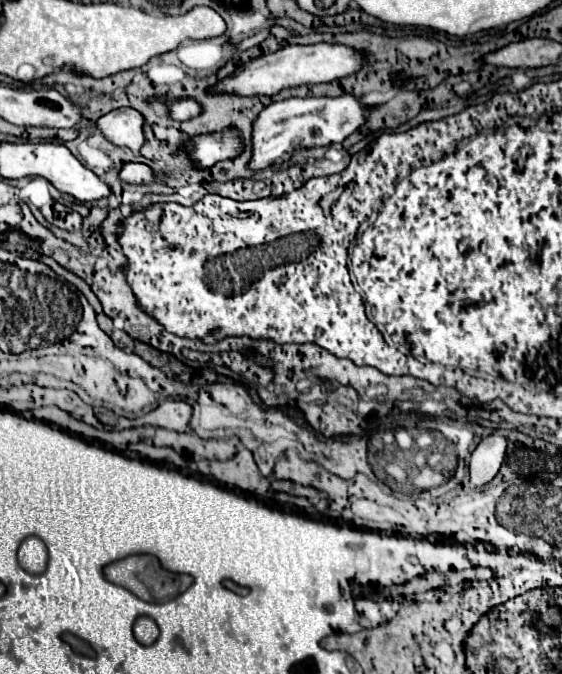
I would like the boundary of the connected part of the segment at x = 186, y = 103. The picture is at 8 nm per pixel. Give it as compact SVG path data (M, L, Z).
M180 97L180 99L166 101L166 107L170 113L170 119L174 121L188 121L202 113L202 105L192 97Z

